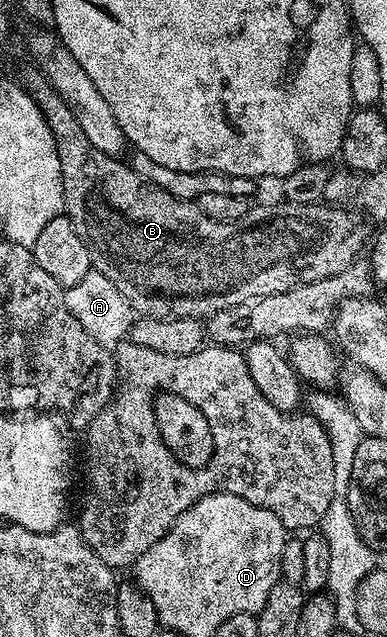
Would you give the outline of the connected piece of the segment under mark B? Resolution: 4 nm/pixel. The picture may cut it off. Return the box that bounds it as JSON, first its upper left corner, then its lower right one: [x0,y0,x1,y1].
[19,61,365,320]

